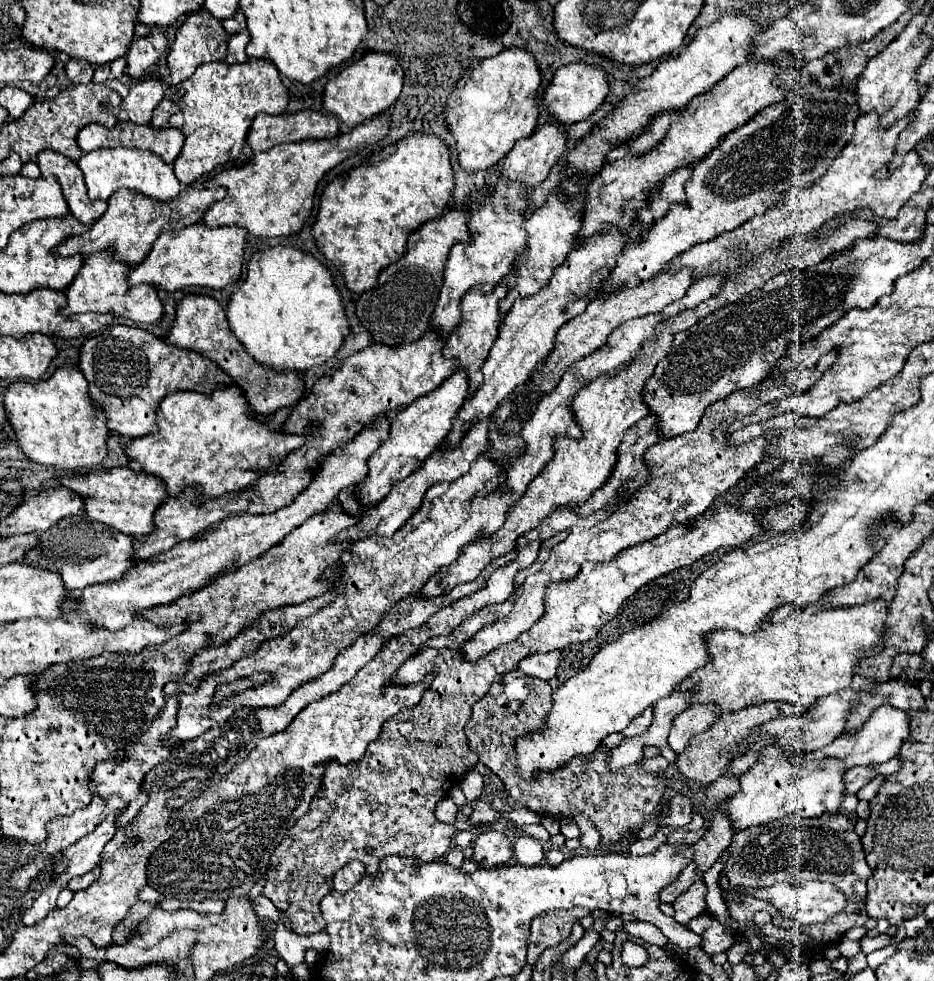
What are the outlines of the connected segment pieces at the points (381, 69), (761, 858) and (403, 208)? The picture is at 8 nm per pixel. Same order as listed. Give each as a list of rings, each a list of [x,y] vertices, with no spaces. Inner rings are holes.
[[[365,52],[357,62],[343,68],[337,76],[333,76],[325,84],[323,94],[323,108],[337,116],[339,122],[343,122],[349,128],[355,128],[357,124],[371,120],[373,116],[385,112],[389,106],[395,104],[395,100],[401,94],[403,88],[403,68],[395,60],[393,52]]]
[[[827,812],[819,818],[783,818],[771,822],[767,826],[753,826],[741,830],[733,836],[729,844],[729,858],[721,872],[723,878],[729,880],[729,890],[723,890],[723,900],[727,904],[729,918],[739,924],[739,930],[749,928],[764,942],[764,935],[759,926],[753,922],[753,914],[759,910],[767,910],[771,914],[772,923],[785,930],[794,929],[806,934],[813,942],[823,942],[833,946],[843,938],[843,934],[853,926],[863,926],[869,916],[865,916],[865,896],[867,896],[867,878],[871,876],[871,868],[865,862],[865,854],[861,848],[861,838],[853,832],[853,822],[841,812]],[[805,880],[825,880],[835,884],[847,898],[847,906],[839,912],[831,922],[821,922],[811,926],[781,916],[781,912],[767,900],[759,900],[755,896],[737,894],[747,888],[767,888],[779,882],[801,884]]]
[[[417,132],[385,150],[391,152],[385,152],[385,158],[381,162],[359,166],[351,170],[347,178],[338,176],[327,184],[321,196],[317,220],[311,228],[321,254],[341,272],[347,290],[355,294],[373,288],[373,284],[377,284],[381,268],[387,268],[405,254],[405,244],[411,232],[415,232],[425,220],[437,218],[447,210],[455,188],[449,148],[441,138]]]

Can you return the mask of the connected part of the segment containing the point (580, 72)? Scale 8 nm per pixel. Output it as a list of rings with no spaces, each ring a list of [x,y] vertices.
[[[583,62],[569,64],[569,66],[559,68],[555,72],[551,84],[545,88],[543,106],[545,106],[545,110],[549,112],[549,116],[553,120],[557,120],[565,126],[571,126],[575,122],[587,120],[603,104],[607,92],[609,92],[609,86],[607,86],[607,76],[605,76],[603,70],[587,66]]]

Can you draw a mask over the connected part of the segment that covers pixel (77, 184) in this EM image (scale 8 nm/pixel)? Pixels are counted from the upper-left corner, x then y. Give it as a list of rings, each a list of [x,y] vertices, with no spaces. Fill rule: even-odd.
[[[41,150],[37,156],[37,166],[41,170],[41,174],[45,176],[55,176],[63,188],[63,196],[69,204],[71,214],[81,220],[81,222],[91,222],[91,220],[99,220],[105,210],[107,210],[107,202],[103,200],[89,200],[87,196],[87,188],[83,182],[83,172],[79,170],[79,166],[65,158],[63,154],[57,154],[53,150]]]

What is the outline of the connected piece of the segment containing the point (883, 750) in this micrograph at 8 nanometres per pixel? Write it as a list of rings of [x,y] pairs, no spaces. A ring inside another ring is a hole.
[[[881,706],[877,708],[869,722],[861,728],[861,732],[849,736],[843,734],[837,740],[833,740],[831,744],[827,744],[825,748],[813,752],[813,754],[805,754],[801,756],[801,760],[797,762],[805,762],[805,760],[821,760],[821,758],[839,758],[845,768],[855,768],[855,766],[871,766],[871,764],[883,764],[887,760],[891,760],[893,756],[897,756],[901,744],[905,742],[905,738],[909,736],[909,716],[901,710],[895,710],[891,706]]]

